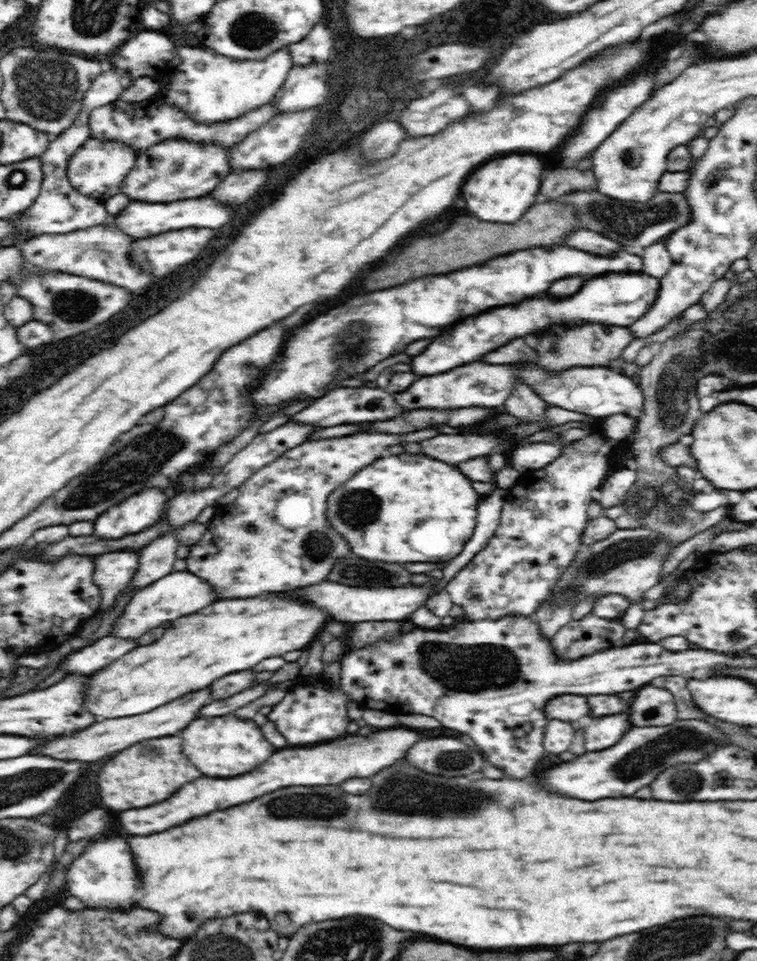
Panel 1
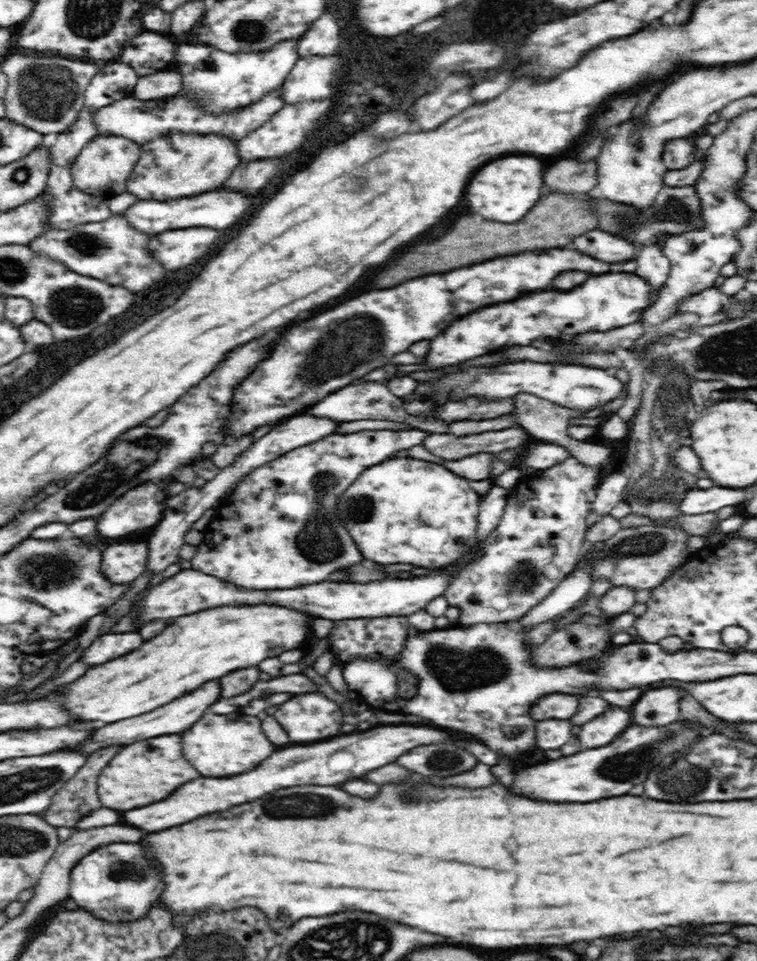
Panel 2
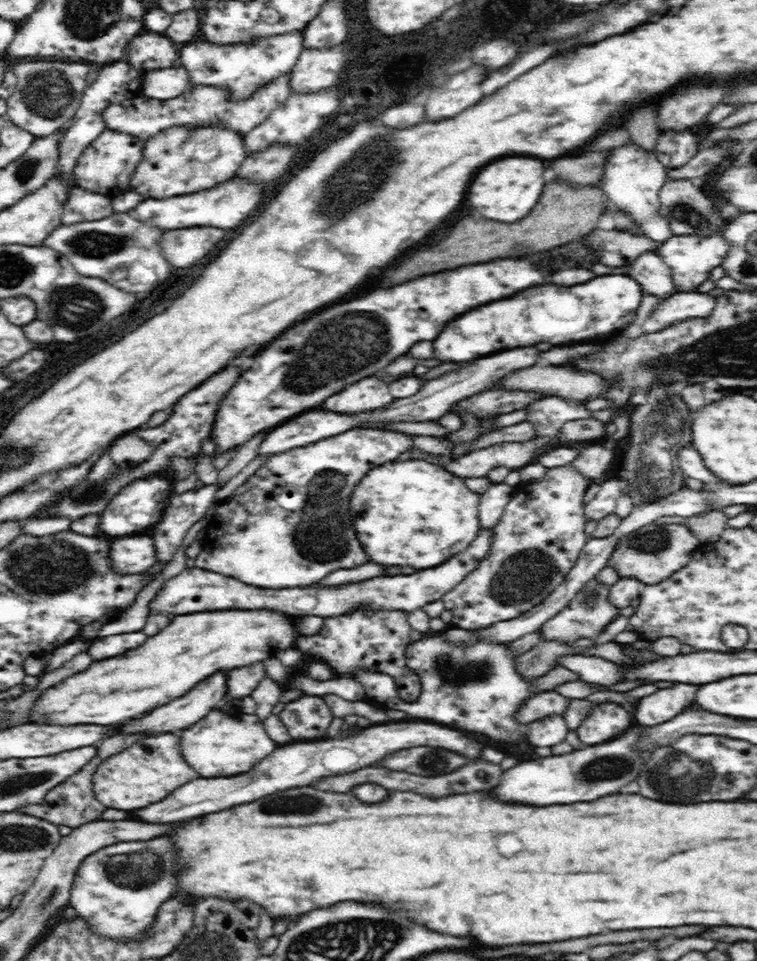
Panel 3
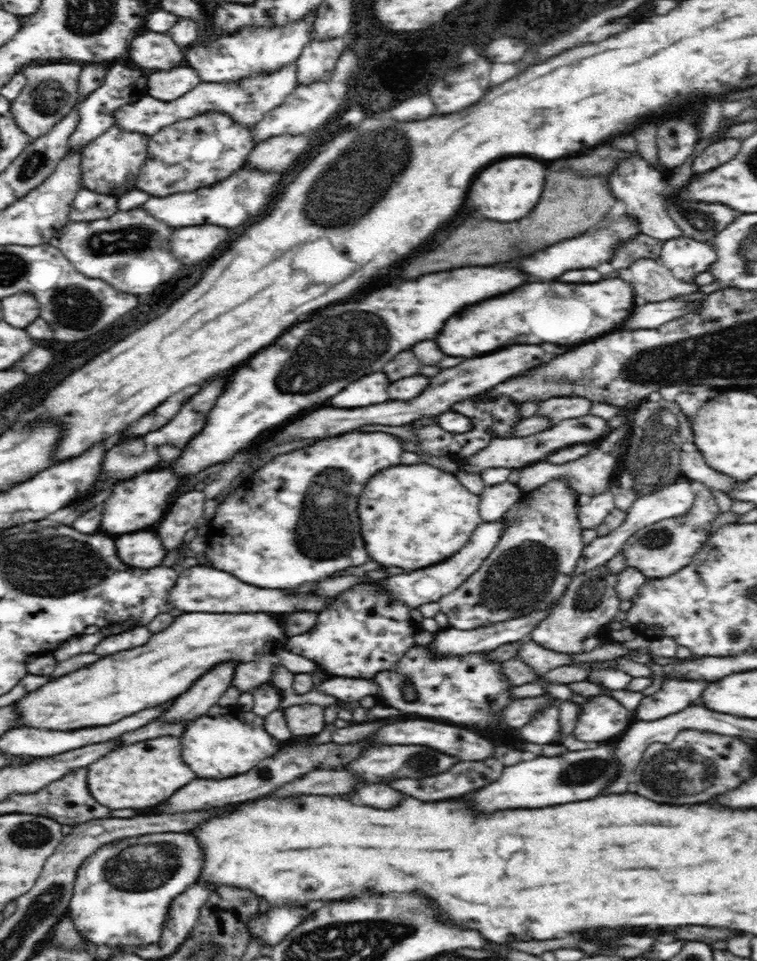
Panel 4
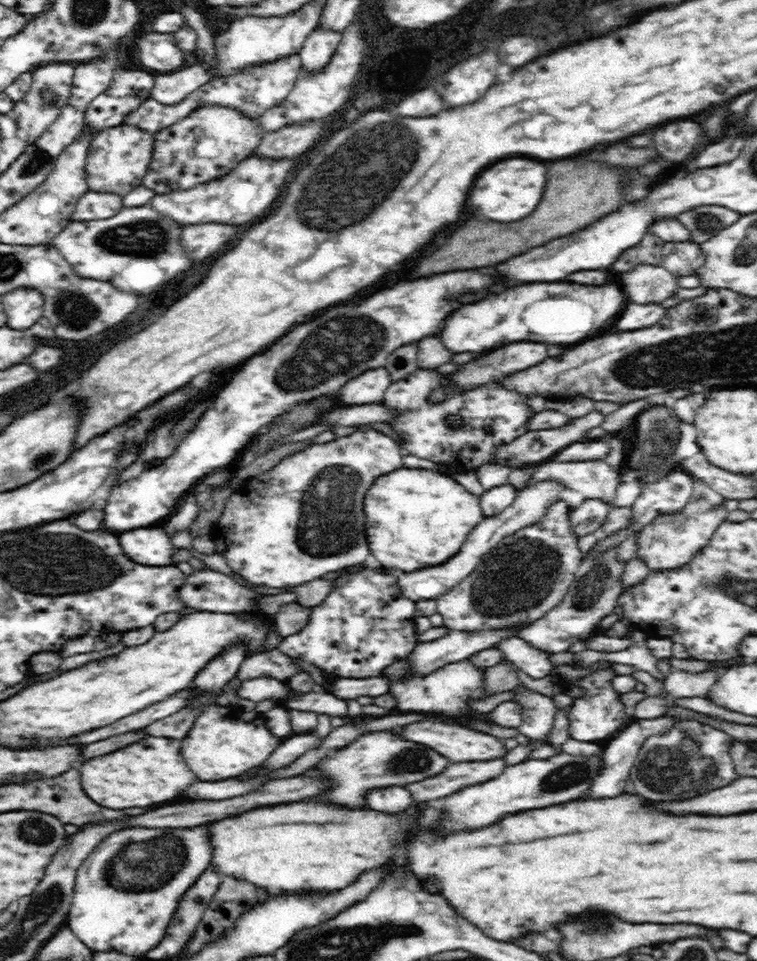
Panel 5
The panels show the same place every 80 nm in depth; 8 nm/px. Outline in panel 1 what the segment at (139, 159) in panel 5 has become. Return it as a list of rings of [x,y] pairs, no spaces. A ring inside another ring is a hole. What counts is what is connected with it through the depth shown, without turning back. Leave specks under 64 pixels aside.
[[[90,137],[71,157],[67,168],[67,176],[72,187],[81,194],[92,196],[96,200],[108,200],[122,190],[122,180],[130,172],[136,162],[136,152],[129,144],[119,143],[117,140],[100,140]]]

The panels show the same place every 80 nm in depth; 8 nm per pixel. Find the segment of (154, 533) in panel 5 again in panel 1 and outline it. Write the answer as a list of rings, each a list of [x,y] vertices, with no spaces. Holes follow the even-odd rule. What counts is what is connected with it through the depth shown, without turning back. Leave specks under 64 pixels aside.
[[[108,552],[106,556],[98,556],[94,580],[102,588],[102,601],[95,618],[101,619],[107,608],[112,606],[118,592],[128,586],[139,567],[140,554],[138,552]]]

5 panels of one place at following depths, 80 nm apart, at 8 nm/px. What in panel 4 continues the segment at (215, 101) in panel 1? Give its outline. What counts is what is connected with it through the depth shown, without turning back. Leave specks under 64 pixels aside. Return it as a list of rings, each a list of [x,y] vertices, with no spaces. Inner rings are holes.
[[[315,11],[294,23],[284,24],[286,32],[242,32],[234,40],[212,40],[208,46],[190,48],[184,54],[185,66],[194,68],[203,82],[238,82],[250,74],[268,74],[286,64],[295,62],[301,55],[306,42],[311,38],[315,21]]]

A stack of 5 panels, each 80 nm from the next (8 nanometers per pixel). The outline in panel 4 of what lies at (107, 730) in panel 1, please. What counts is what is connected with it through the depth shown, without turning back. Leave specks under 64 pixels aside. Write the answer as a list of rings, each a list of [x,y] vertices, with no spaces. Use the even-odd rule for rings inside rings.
[[[222,664],[222,668],[214,668],[210,676],[202,676],[194,688],[190,688],[184,696],[178,696],[174,706],[162,714],[162,720],[180,722],[180,720],[194,720],[198,716],[204,716],[214,704],[218,704],[220,696],[226,692],[226,688],[232,684],[234,670],[230,664]]]

